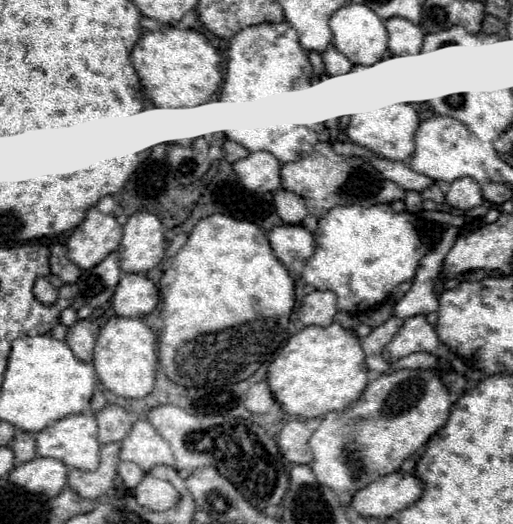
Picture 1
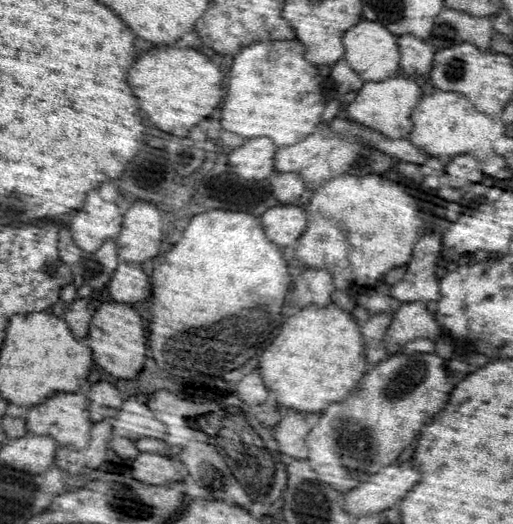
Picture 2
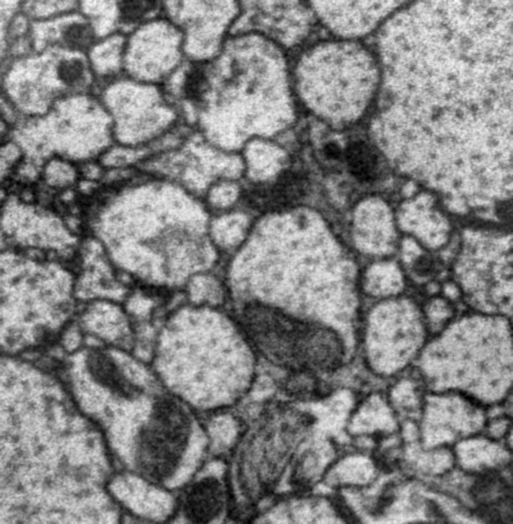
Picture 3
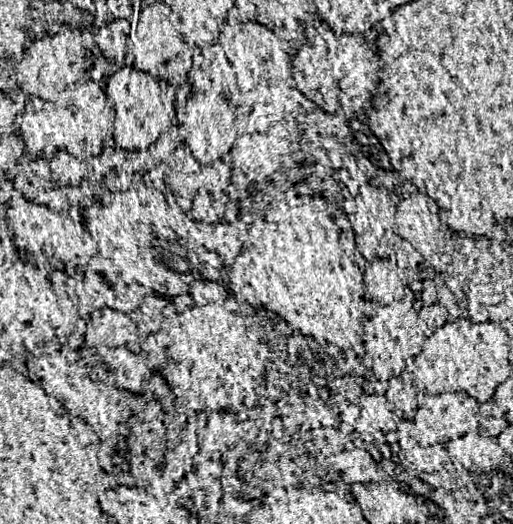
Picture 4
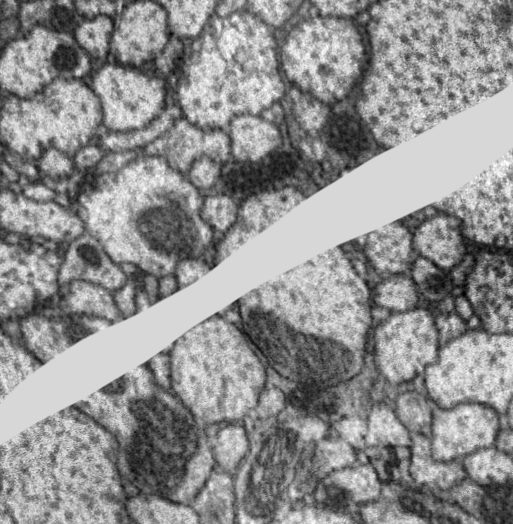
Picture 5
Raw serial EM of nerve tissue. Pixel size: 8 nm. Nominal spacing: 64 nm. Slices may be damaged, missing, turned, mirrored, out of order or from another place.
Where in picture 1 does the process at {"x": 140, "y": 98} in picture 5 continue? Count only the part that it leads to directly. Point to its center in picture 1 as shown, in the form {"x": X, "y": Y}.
{"x": 386, "y": 130}

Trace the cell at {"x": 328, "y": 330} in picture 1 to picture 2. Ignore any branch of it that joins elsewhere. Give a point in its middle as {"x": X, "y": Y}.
{"x": 318, "y": 359}

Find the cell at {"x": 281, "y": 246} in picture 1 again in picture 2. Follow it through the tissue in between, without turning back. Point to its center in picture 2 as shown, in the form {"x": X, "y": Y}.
{"x": 284, "y": 225}

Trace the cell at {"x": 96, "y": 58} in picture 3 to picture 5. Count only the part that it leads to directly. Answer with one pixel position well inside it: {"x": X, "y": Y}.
{"x": 95, "y": 35}

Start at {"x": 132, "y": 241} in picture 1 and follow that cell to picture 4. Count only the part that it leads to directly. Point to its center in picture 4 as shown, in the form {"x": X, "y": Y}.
{"x": 375, "y": 231}

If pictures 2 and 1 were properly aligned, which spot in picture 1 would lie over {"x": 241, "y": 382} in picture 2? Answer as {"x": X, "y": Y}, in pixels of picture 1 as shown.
{"x": 246, "y": 391}

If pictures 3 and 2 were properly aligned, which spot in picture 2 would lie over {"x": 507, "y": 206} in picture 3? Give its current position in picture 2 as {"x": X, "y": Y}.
{"x": 13, "y": 204}

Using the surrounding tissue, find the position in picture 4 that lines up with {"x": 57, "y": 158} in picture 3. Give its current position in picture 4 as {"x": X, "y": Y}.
{"x": 64, "y": 150}

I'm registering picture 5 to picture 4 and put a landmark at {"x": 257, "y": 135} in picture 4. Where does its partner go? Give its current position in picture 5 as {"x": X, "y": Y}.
{"x": 250, "y": 118}

